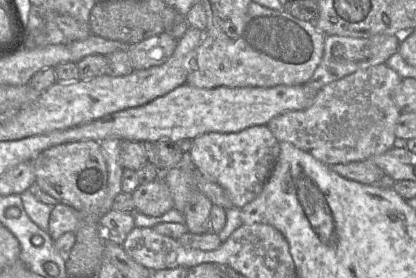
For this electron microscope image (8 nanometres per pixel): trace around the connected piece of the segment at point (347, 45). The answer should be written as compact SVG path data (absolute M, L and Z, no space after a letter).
M325 35L322 60L312 77L303 84L306 92L317 93L323 86L350 75L357 70L385 63L399 51L400 41L396 35L375 35L369 38L353 38Z

